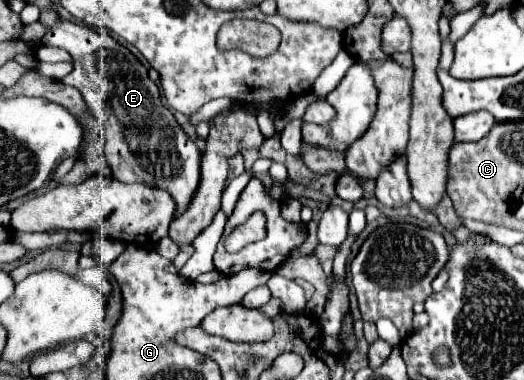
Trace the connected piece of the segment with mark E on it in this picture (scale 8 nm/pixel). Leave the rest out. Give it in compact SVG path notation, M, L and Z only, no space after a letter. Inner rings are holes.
M58 17L56 27L52 27L42 37L42 43L66 49L72 55L74 69L62 81L66 85L76 87L82 93L90 113L98 121L104 123L104 127L106 127L104 153L110 163L112 175L124 183L144 183L148 187L158 187L158 189L168 191L176 201L174 219L180 217L184 213L184 209L188 209L188 205L192 203L192 197L200 183L200 153L198 153L196 143L180 129L174 115L160 103L160 91L158 91L156 83L148 77L146 67L126 47L122 47L118 41L114 41L110 35L100 33L88 25L66 21L62 17Z

